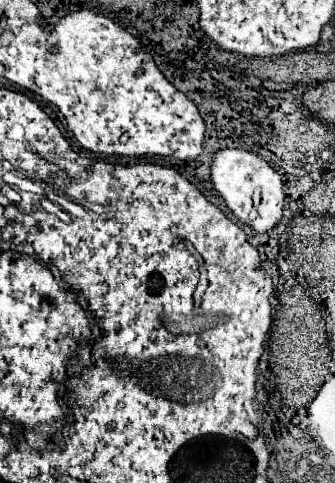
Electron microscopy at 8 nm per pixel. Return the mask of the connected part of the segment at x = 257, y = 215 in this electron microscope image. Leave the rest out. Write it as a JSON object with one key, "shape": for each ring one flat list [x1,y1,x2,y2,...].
{"shape":[[222,149,213,155,211,180,230,211,256,233,268,233,274,229,284,213,282,177,256,153,244,149]]}

